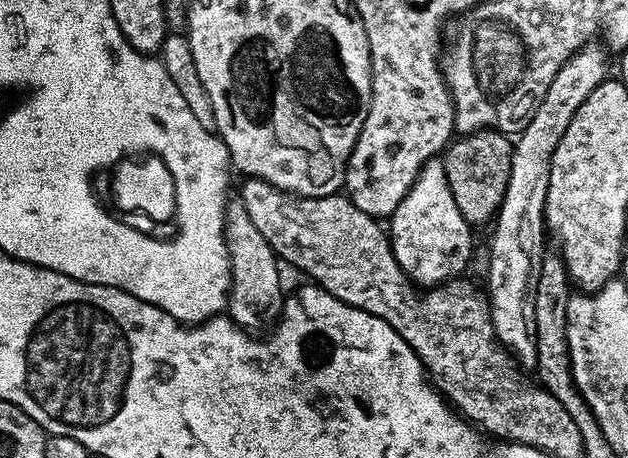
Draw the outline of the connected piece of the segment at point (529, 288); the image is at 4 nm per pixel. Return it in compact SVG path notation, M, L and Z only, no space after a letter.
M598 43L588 44L579 53L571 55L560 71L556 71L556 79L552 79L530 122L514 141L508 187L492 222L494 234L490 237L490 270L486 273L486 281L490 284L490 314L499 342L510 350L515 362L522 367L537 366L536 279L540 279L540 263L547 248L546 237L548 241L546 196L550 186L552 155L560 139L564 139L564 131L568 131L568 123L572 123L572 115L576 115L580 103L596 91L601 81L607 80L607 50L603 49Z

